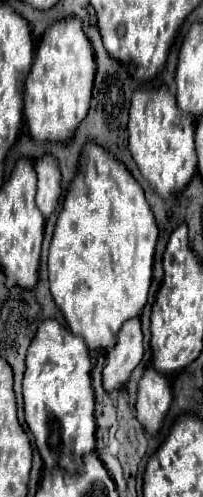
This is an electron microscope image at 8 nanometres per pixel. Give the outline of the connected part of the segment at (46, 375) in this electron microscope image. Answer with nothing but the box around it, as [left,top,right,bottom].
[23,320,95,472]

